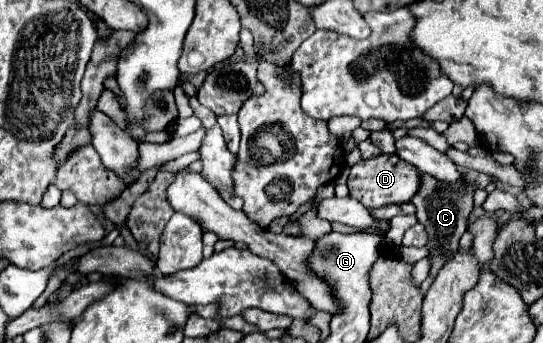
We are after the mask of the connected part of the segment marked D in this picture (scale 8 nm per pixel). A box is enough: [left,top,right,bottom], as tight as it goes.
[347,154,419,208]

